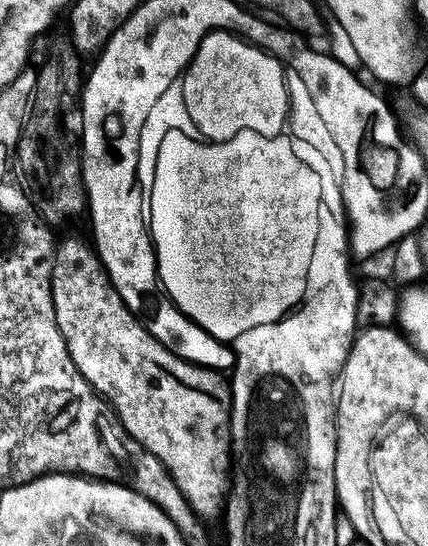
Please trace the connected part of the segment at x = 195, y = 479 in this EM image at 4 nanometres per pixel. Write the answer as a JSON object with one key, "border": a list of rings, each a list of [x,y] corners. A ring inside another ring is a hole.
{"border":[[[67,237],[63,242],[60,240],[58,244],[56,244],[55,262],[53,263],[53,271],[51,272],[51,294],[53,295],[53,311],[57,315],[57,327],[65,339],[65,347],[69,347],[69,355],[77,367],[77,371],[81,371],[81,375],[93,386],[96,393],[115,410],[115,413],[119,416],[119,422],[123,424],[129,436],[131,436],[137,444],[144,445],[144,447],[146,447],[146,449],[148,449],[149,452],[151,452],[151,454],[169,471],[173,483],[177,483],[177,487],[181,487],[185,499],[193,507],[195,514],[197,514],[200,519],[215,517],[218,513],[220,516],[225,509],[225,498],[229,493],[229,474],[233,469],[233,457],[231,461],[231,444],[233,444],[231,435],[231,386],[225,380],[224,374],[213,369],[206,369],[203,365],[194,365],[192,361],[181,359],[175,353],[174,348],[162,345],[156,337],[140,323],[138,317],[129,311],[129,307],[125,307],[121,295],[117,295],[117,291],[111,285],[111,280],[107,277],[107,272],[104,271],[103,265],[99,262],[98,253],[95,252],[94,248],[92,248],[88,242],[86,245],[85,242],[78,241],[75,237]]]}

